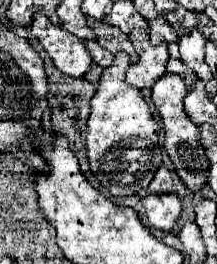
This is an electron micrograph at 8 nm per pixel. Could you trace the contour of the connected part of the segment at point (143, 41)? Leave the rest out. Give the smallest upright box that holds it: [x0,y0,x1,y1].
[126,31,168,89]

